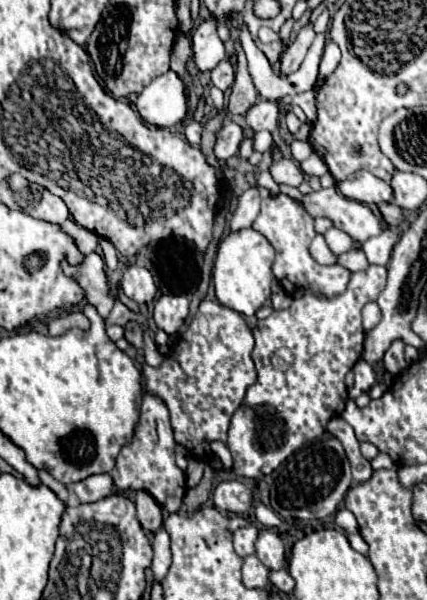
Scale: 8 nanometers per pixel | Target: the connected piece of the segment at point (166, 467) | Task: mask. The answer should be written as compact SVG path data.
M144 392L142 410L140 410L140 422L134 432L134 440L122 448L118 454L116 466L110 472L114 478L114 484L120 490L144 490L150 492L160 506L164 506L170 514L180 510L182 498L186 494L186 476L176 466L174 460L174 436L170 426L170 416L164 400L160 396L152 396L150 392Z

